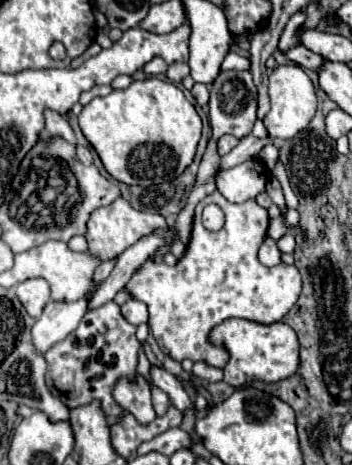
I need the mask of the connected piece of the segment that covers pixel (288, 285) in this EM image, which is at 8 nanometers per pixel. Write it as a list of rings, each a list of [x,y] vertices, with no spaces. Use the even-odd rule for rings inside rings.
[[[215,190],[195,208],[187,254],[175,266],[147,260],[141,270],[133,274],[125,288],[135,300],[149,306],[149,328],[165,354],[177,362],[183,358],[193,362],[205,360],[211,366],[223,368],[229,354],[207,342],[207,334],[213,326],[227,318],[247,318],[253,322],[273,324],[283,320],[283,316],[295,306],[301,294],[299,270],[293,266],[293,276],[289,276],[285,264],[267,268],[257,258],[257,250],[267,236],[267,224],[269,214],[255,200],[231,204]],[[207,204],[217,204],[225,212],[225,226],[219,232],[209,232],[201,224],[201,212]]]

